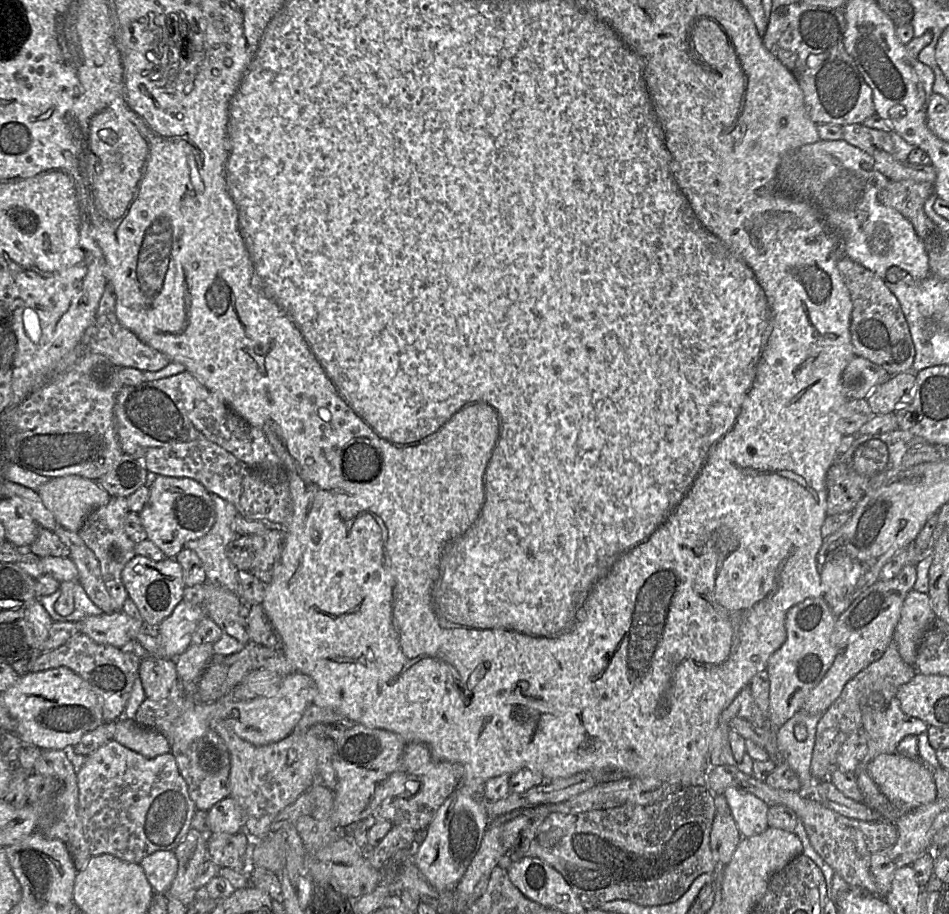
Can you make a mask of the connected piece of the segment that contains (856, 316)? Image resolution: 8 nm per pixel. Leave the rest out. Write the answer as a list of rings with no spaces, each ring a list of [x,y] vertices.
[[[841,258],[837,268],[852,302],[850,335],[854,354],[881,366],[890,376],[913,371],[915,347],[897,298],[879,276],[850,258]]]

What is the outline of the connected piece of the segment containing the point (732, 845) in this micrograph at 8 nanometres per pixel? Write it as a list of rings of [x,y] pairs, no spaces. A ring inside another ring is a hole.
[[[716,813],[710,832],[710,847],[715,861],[727,865],[741,840],[741,834],[731,814]]]

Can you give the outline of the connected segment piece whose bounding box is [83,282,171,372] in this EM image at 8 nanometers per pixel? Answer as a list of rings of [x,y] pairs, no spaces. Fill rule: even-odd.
[[[107,282],[100,299],[94,321],[83,337],[86,351],[106,356],[118,367],[133,367],[144,371],[157,371],[171,362],[164,353],[141,341],[132,331],[123,326],[116,315],[116,293],[112,283]]]

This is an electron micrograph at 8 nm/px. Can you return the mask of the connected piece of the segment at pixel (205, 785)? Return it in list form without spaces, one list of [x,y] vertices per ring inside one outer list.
[[[210,729],[202,738],[179,752],[171,752],[180,774],[187,783],[188,793],[198,810],[208,811],[214,804],[230,796],[230,754],[218,733]]]

